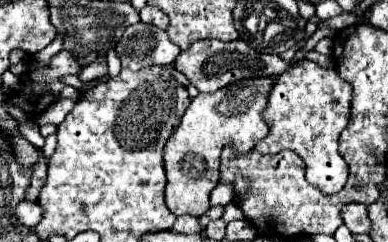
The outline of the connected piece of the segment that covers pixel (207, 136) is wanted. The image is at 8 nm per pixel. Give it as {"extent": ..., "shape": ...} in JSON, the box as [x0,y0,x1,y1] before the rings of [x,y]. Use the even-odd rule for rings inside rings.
{"extent":[165,76,277,216],"shape":[[[277,76],[245,78],[229,84],[213,94],[199,94],[185,110],[179,128],[165,144],[165,204],[175,216],[191,214],[201,216],[209,208],[209,194],[219,180],[219,158],[225,144],[233,144],[235,150],[249,152],[257,142],[269,134],[269,126],[263,118],[269,92],[273,90]]]}

